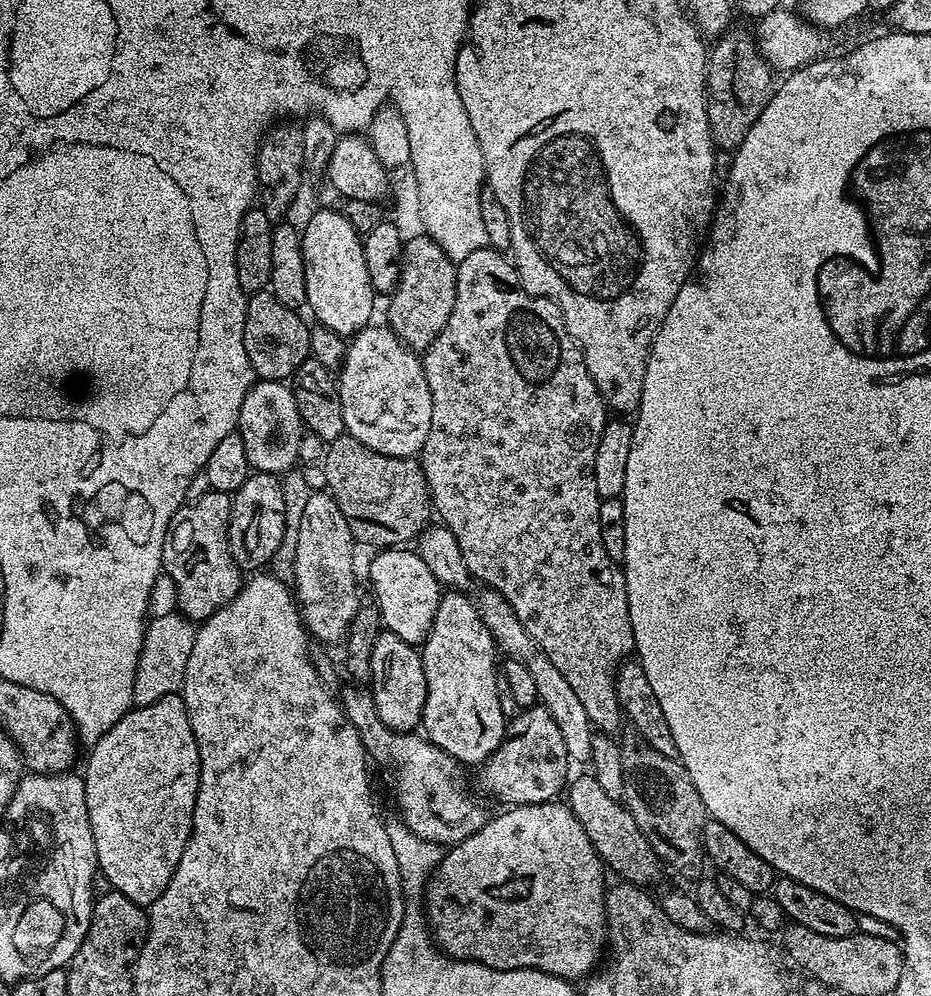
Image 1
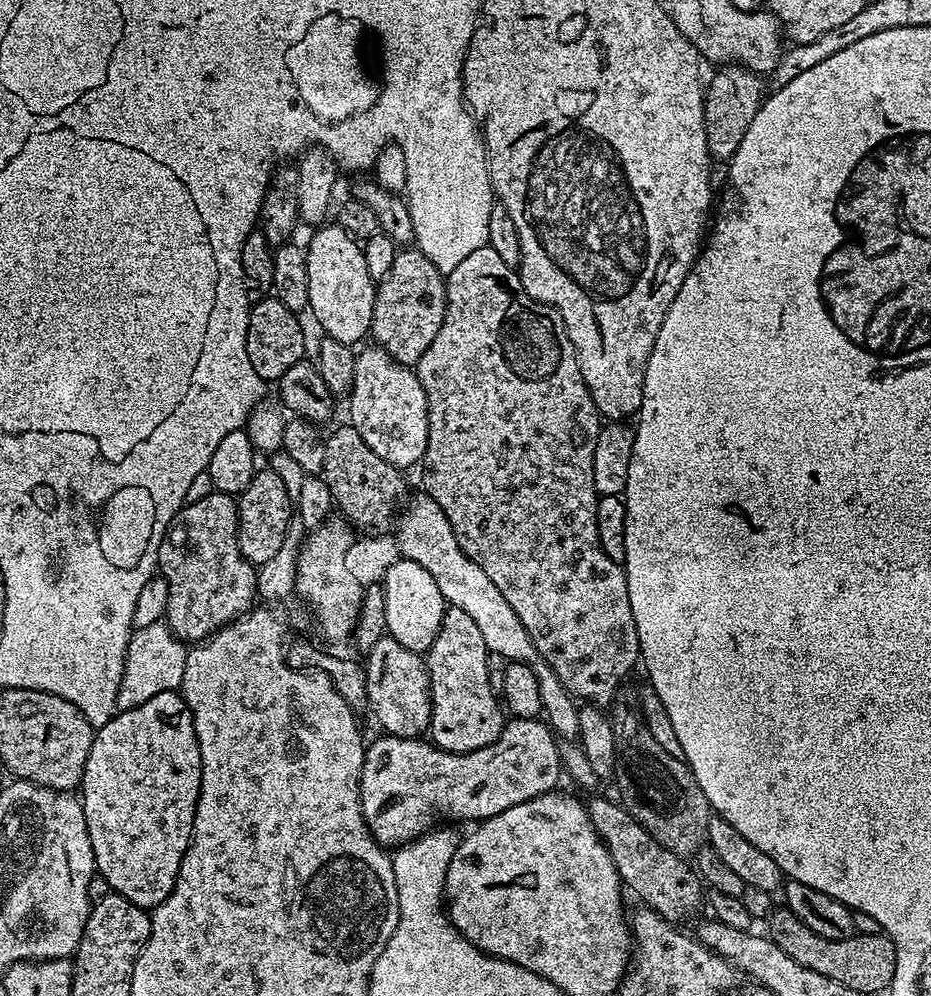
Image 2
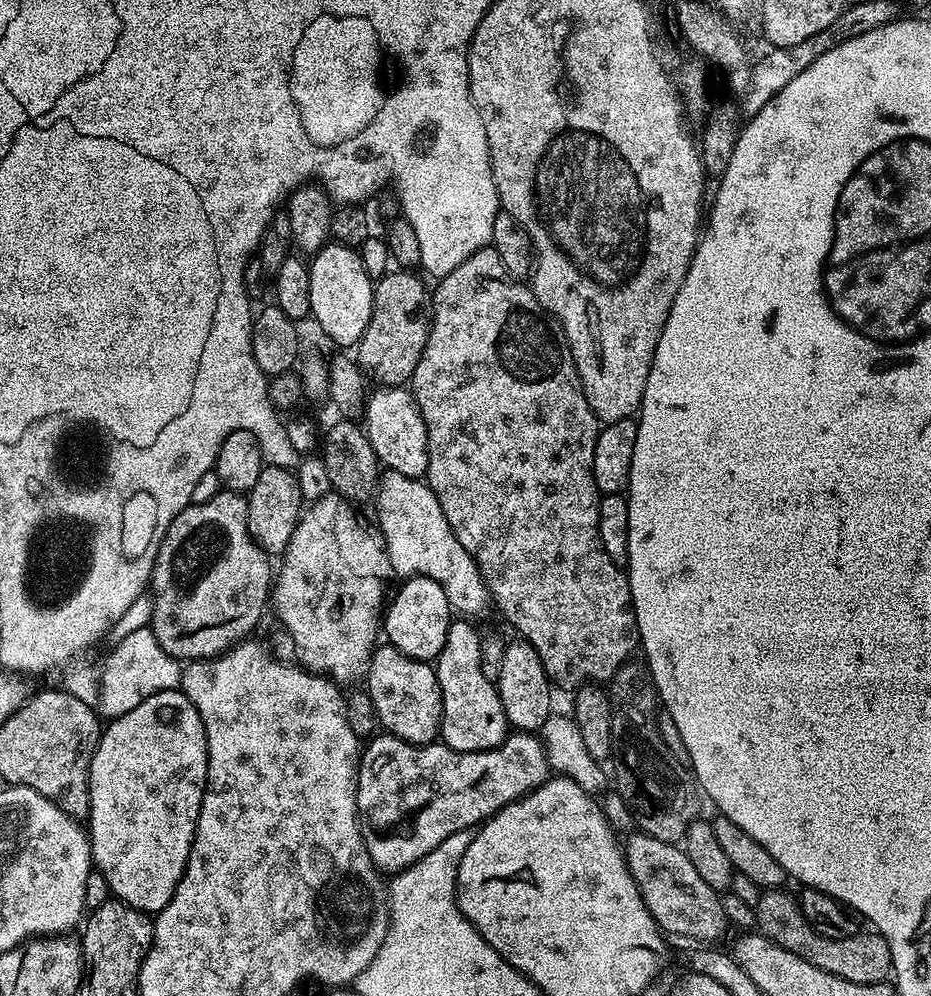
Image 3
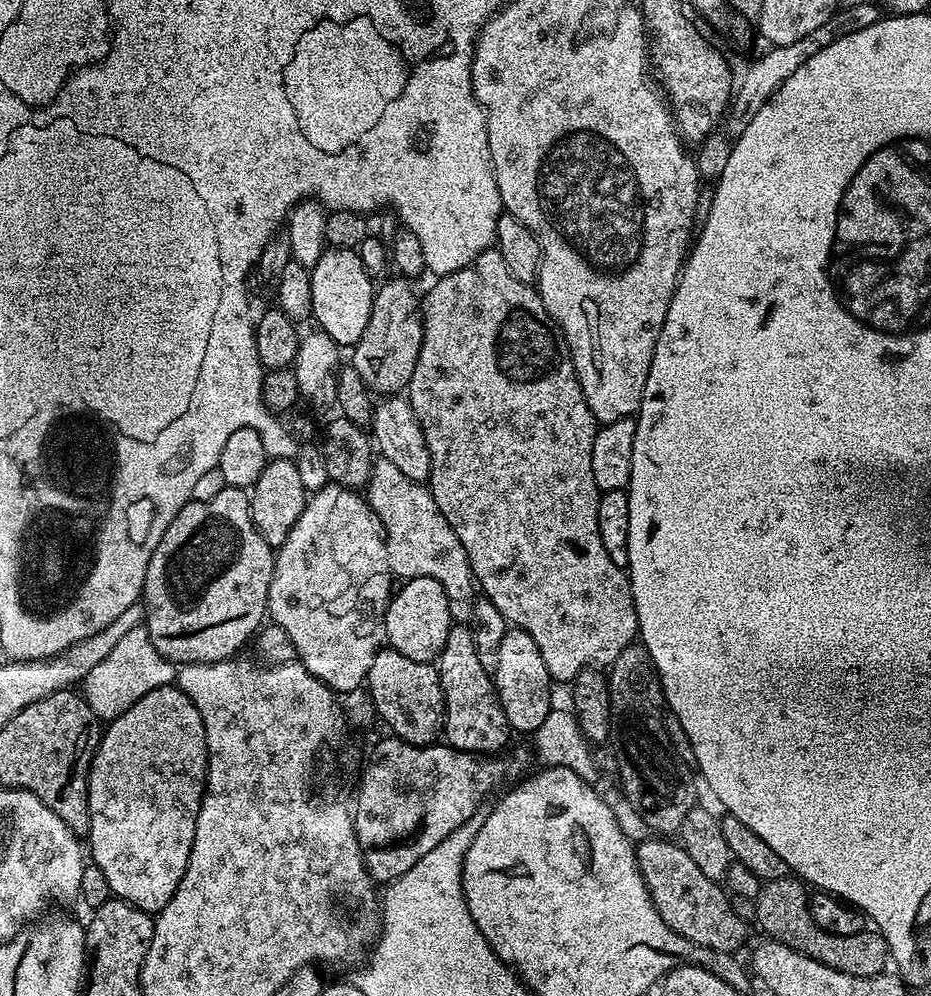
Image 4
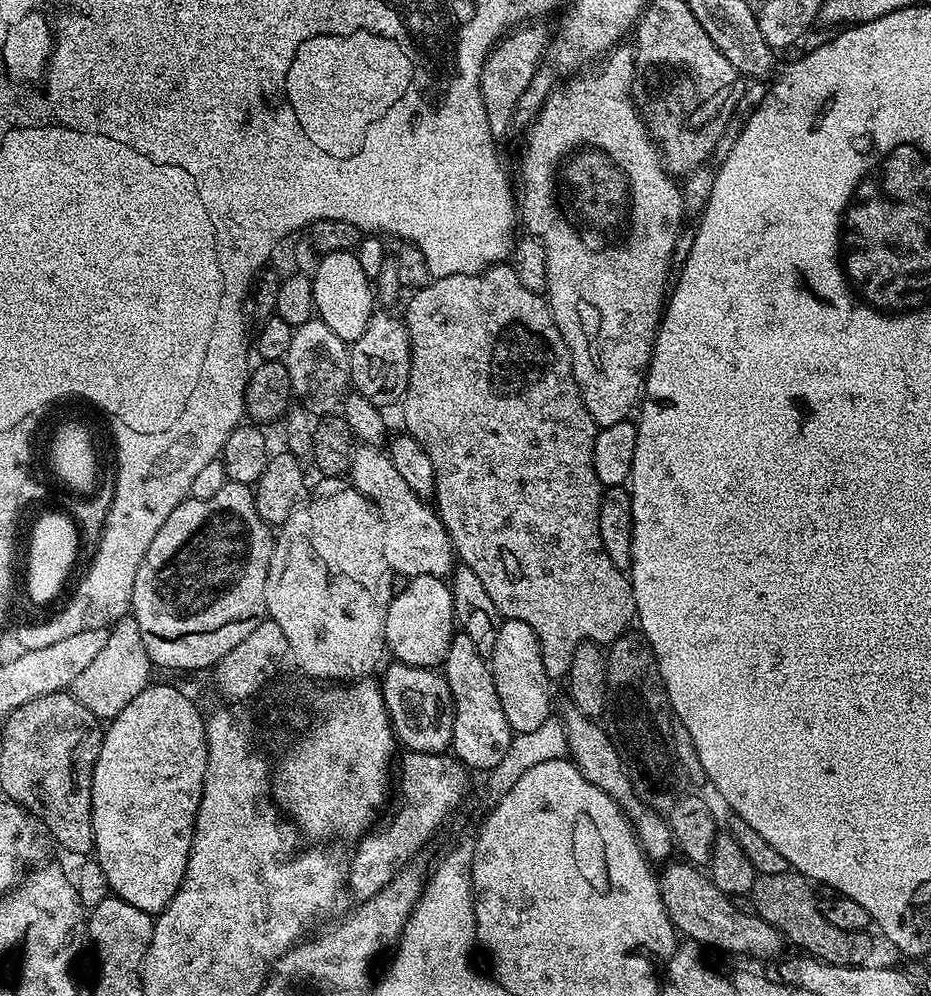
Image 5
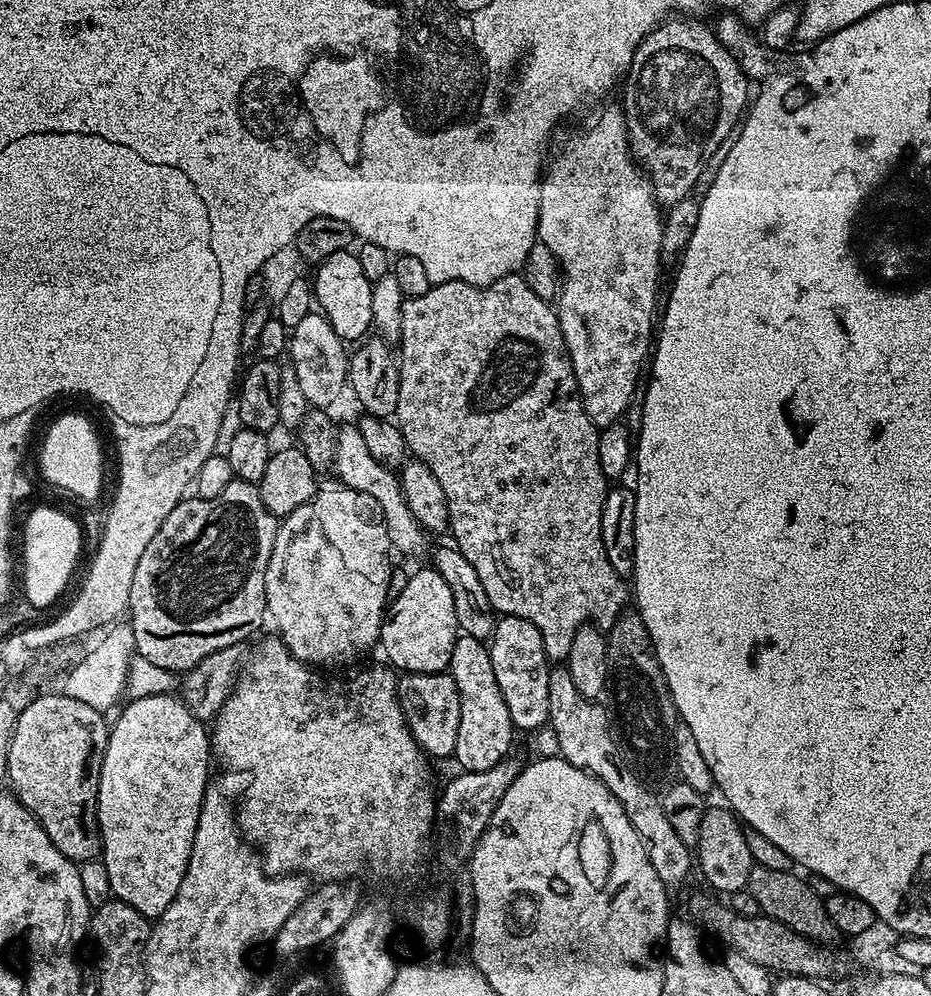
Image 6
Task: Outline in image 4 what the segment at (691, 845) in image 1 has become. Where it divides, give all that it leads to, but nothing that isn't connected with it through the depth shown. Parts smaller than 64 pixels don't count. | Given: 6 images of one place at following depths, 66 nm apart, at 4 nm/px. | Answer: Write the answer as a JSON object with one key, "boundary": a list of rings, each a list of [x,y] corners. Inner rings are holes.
{"boundary":[[[634,642],[626,646],[607,669],[606,679],[610,698],[608,714],[612,721],[610,748],[616,751],[620,788],[629,806],[640,815],[641,822],[656,831],[653,833],[679,833],[686,814],[694,807],[692,784],[684,769],[687,767],[672,748],[668,731],[664,729],[664,691],[660,675],[644,645]]]}

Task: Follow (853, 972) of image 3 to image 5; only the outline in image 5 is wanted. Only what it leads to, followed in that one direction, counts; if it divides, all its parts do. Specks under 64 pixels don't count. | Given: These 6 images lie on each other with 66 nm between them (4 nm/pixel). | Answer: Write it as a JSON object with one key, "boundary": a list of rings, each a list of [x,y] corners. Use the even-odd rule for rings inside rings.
{"boundary":[[[789,870],[782,874],[757,875],[750,895],[756,907],[756,915],[777,928],[781,937],[796,947],[793,949],[815,956],[825,964],[863,965],[872,948],[871,935],[868,932],[847,932],[838,930],[838,926],[830,926],[830,922],[822,918],[820,900],[815,890],[817,891],[810,881],[799,872]]]}

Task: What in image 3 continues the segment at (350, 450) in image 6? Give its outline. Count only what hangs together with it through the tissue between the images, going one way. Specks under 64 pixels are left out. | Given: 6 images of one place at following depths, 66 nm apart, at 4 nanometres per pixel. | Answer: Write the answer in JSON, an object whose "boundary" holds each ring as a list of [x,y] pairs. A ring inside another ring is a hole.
{"boundary":[[[385,471],[381,475],[375,500],[378,516],[376,524],[381,532],[384,552],[386,556],[388,554],[391,568],[400,575],[400,578],[430,577],[432,581],[438,582],[453,611],[466,618],[476,618],[472,616],[482,613],[488,604],[490,606],[492,595],[481,576],[480,568],[474,562],[471,554],[459,542],[457,536],[453,534],[446,514],[443,513],[442,506],[438,503],[437,496],[425,481],[401,472]]]}

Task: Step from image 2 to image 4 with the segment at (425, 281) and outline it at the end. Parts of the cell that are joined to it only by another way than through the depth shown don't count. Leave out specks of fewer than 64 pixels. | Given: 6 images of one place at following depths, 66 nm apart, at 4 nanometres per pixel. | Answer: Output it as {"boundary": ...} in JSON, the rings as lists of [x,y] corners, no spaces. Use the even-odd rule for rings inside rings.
{"boundary":[[[395,279],[379,285],[373,293],[370,319],[362,338],[351,349],[351,367],[361,375],[369,391],[380,396],[394,396],[407,389],[423,340],[419,297],[417,300],[407,279]]]}

